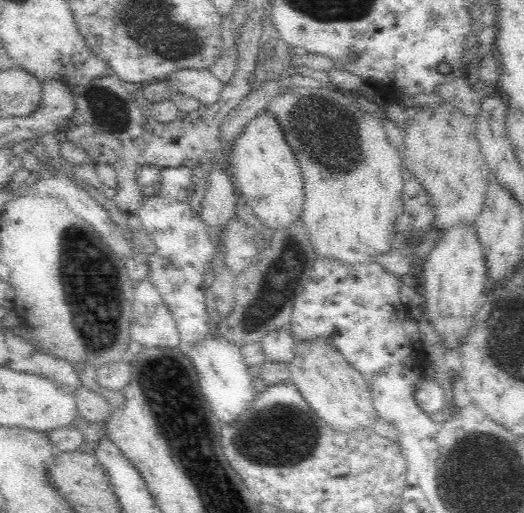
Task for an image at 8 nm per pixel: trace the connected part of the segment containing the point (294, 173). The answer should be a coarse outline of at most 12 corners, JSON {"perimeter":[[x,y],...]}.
{"perimeter":[[261,112],[228,171],[261,235],[301,220],[304,179],[277,119]]}

